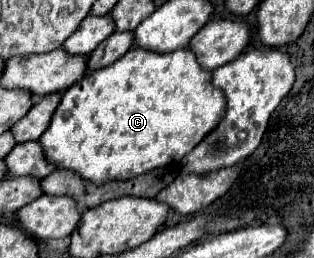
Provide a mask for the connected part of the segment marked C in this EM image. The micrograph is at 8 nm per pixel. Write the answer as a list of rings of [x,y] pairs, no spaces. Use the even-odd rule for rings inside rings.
[[[135,46],[111,66],[95,70],[93,76],[87,74],[63,92],[61,104],[41,136],[41,144],[49,162],[55,162],[59,168],[71,168],[95,184],[129,180],[153,168],[177,164],[191,148],[195,148],[195,144],[199,144],[199,140],[203,140],[203,136],[207,136],[207,132],[211,132],[211,128],[219,126],[225,108],[225,96],[211,84],[211,72],[199,66],[189,48],[159,54]]]

